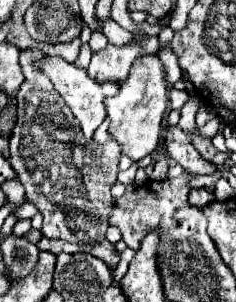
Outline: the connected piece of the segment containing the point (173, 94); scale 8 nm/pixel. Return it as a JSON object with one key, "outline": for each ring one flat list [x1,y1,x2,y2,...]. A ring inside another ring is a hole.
{"outline":[[175,88,169,90,169,106,171,106,173,110,181,110,185,102,187,102,187,92,185,92,185,90,183,90,183,92,179,92,179,90,175,90]]}

